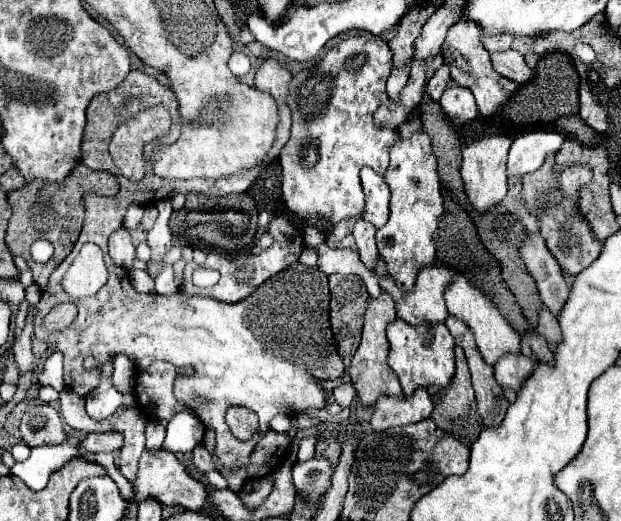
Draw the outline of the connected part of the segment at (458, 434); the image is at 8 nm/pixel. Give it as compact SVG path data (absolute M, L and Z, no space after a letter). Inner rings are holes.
M456 347L454 353L456 353L456 375L454 375L450 387L448 389L428 387L428 393L434 401L434 411L430 417L444 433L450 433L452 437L456 437L458 441L462 441L464 445L470 447L482 431L482 421L480 421L480 415L476 411L476 397L474 397L474 389L470 385L470 371L468 371L464 351L460 347Z

